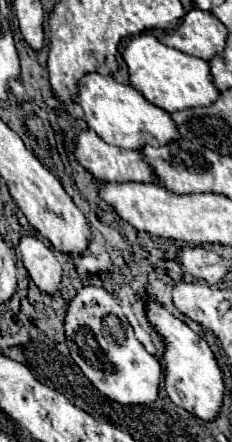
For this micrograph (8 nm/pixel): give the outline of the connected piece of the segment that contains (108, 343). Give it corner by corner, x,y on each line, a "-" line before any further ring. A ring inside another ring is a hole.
87,286
77,292
65,316
65,336
75,364
107,398
119,404
153,404
159,398
163,368
137,340
121,304
105,288

